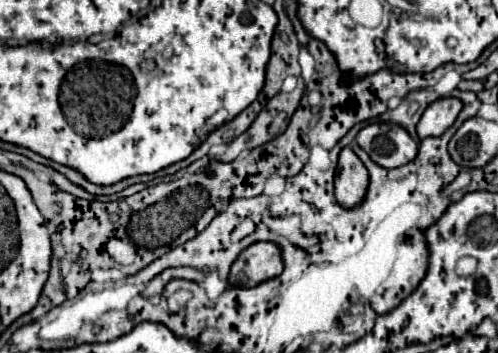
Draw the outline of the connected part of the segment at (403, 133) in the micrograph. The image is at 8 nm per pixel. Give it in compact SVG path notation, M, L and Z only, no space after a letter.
M393 122L369 124L355 140L371 156L371 160L383 168L397 168L411 162L419 148L407 130Z

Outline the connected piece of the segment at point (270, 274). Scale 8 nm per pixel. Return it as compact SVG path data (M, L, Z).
M257 242L245 248L231 266L229 286L253 288L265 280L277 278L283 272L283 260L279 246L271 242Z

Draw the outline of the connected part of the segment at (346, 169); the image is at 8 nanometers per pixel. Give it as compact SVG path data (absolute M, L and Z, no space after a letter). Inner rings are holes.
M343 148L337 164L335 198L343 208L357 208L369 188L369 174L351 148Z

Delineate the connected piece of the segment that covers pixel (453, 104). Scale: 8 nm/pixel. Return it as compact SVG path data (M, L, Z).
M439 98L433 104L429 104L417 124L419 138L441 136L457 120L461 108L463 102L457 98Z

